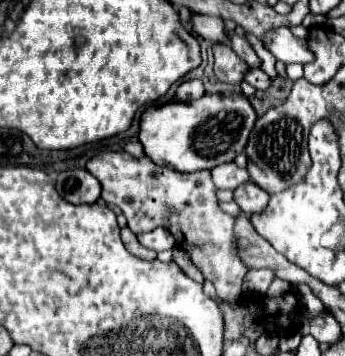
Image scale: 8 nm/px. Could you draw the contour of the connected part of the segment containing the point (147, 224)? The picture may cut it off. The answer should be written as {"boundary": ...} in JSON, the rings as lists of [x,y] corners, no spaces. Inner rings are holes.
{"boundary":[[[125,150],[103,152],[87,162],[87,170],[99,178],[103,192],[101,198],[107,204],[115,204],[123,210],[127,226],[133,234],[165,228],[173,234],[177,246],[181,246],[203,270],[203,276],[213,282],[217,294],[236,304],[242,293],[242,284],[249,268],[239,258],[235,240],[235,218],[225,214],[217,200],[217,188],[213,186],[211,172],[175,172],[153,164],[149,158],[133,158]]]}

